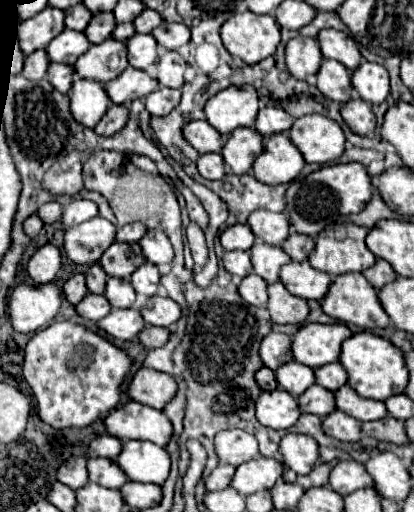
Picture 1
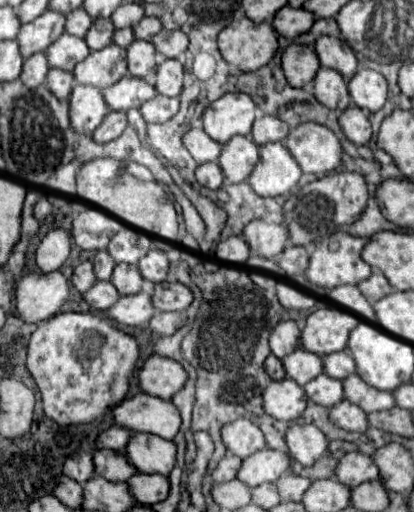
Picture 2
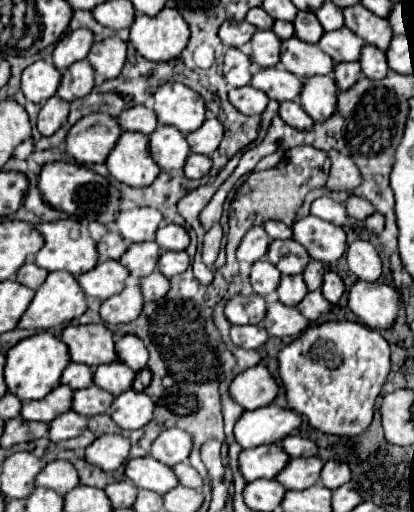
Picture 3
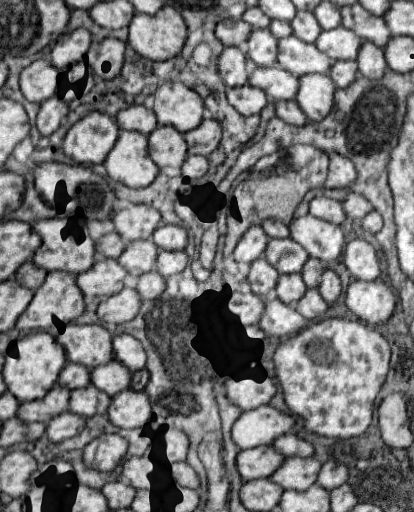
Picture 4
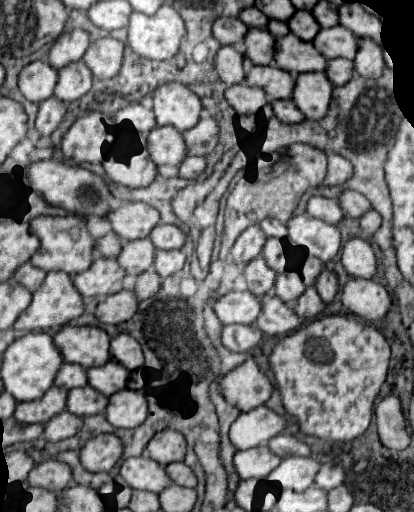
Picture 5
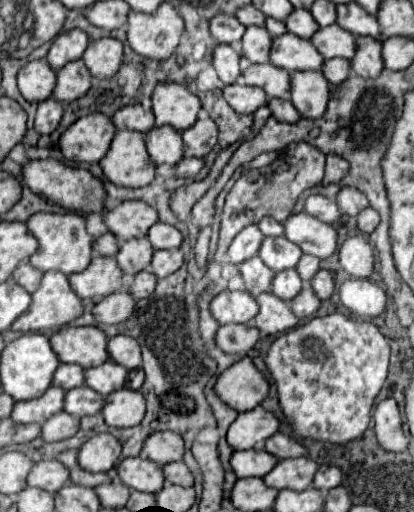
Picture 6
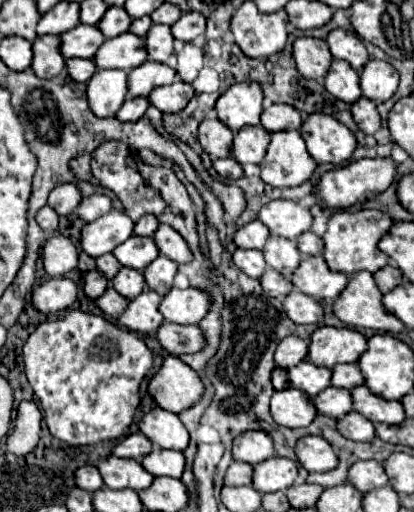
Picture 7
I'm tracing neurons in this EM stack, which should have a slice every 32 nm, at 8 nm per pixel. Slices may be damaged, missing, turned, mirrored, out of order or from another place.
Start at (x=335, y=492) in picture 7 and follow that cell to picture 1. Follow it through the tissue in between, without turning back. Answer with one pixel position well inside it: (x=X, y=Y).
(x=322, y=504)

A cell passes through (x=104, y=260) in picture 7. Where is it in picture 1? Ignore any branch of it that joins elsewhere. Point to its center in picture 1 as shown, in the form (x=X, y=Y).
(x=95, y=278)

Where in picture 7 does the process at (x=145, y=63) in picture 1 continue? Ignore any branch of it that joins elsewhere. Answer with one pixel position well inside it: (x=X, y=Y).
(x=159, y=39)

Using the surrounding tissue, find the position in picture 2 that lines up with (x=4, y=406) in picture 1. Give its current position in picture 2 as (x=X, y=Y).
(x=7, y=399)

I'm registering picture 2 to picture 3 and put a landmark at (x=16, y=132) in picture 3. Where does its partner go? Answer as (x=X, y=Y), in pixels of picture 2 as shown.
(x=393, y=141)

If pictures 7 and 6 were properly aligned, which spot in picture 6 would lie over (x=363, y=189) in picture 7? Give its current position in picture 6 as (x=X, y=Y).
(x=50, y=189)

